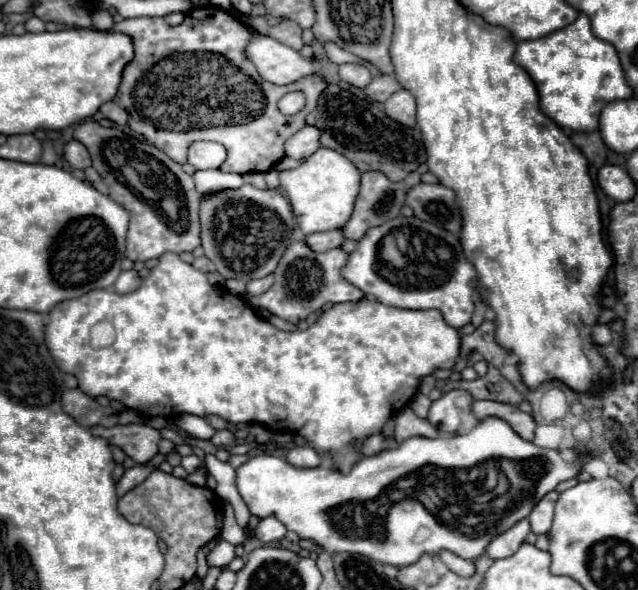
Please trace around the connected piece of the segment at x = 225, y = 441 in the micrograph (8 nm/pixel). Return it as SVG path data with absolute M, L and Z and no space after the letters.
M217 431L213 437L211 437L211 443L215 445L215 447L231 447L231 445L235 445L235 435L231 433L231 431Z

